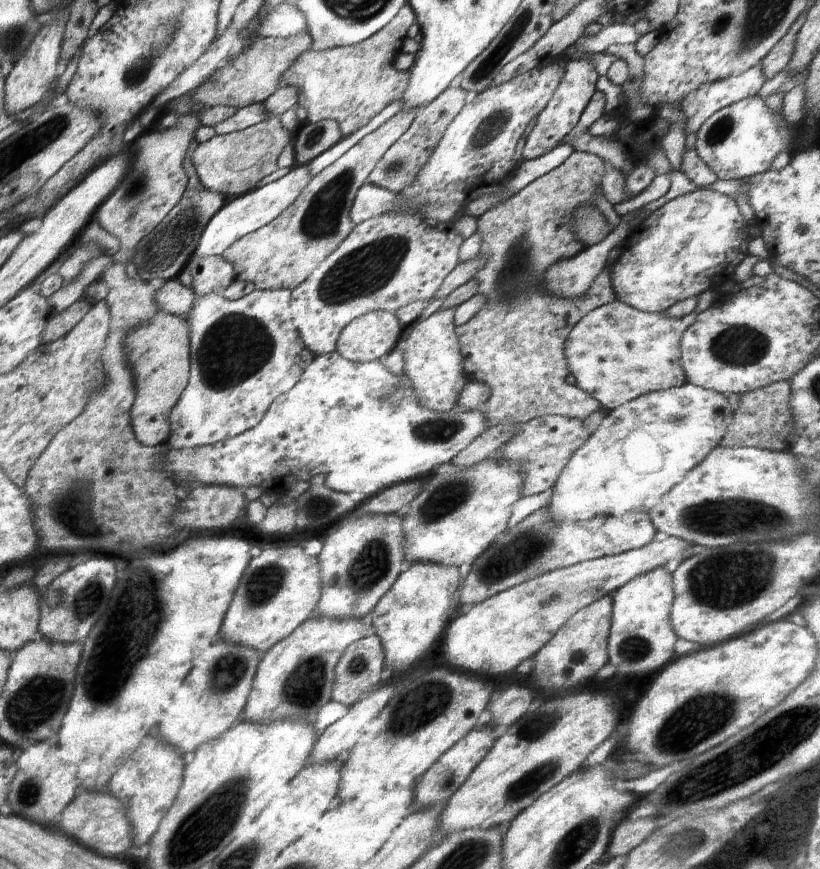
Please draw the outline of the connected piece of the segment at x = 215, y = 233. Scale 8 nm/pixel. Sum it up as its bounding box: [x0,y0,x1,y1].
[194,165,312,256]

